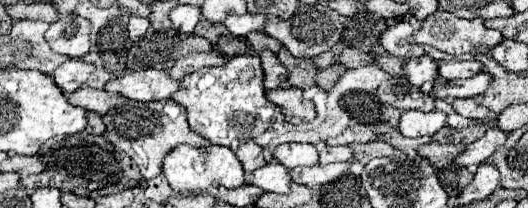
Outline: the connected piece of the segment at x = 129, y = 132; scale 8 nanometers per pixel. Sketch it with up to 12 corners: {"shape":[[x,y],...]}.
{"shape":[[125,100],[103,116],[105,138],[161,174],[173,146],[203,148],[173,100]]}

